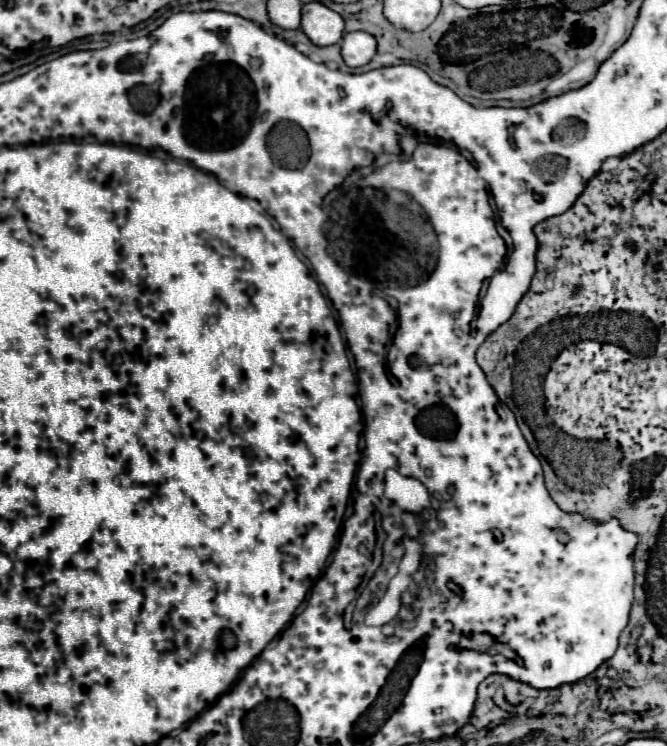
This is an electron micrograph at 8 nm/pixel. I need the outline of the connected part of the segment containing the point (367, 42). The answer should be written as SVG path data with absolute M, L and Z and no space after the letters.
M350 32L342 40L342 58L348 66L364 66L376 54L376 38L368 32Z

